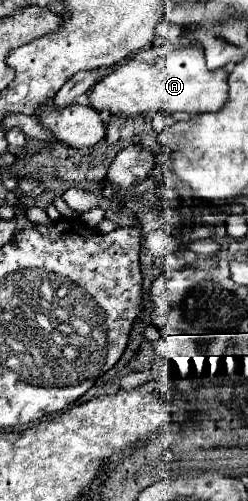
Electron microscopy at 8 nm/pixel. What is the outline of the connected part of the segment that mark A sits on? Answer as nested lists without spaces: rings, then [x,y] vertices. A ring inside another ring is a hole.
[[[171,42],[141,50],[135,58],[117,66],[89,92],[89,106],[97,112],[135,118],[155,112],[189,112],[203,114],[219,110],[227,100],[227,74],[223,70],[209,72],[201,48],[179,48]]]

